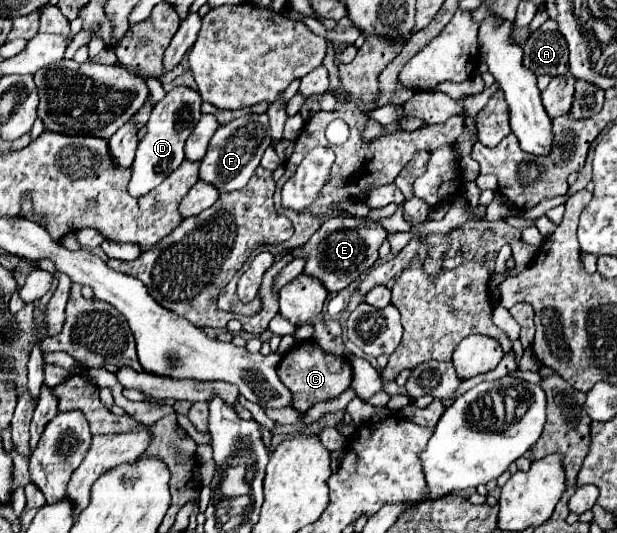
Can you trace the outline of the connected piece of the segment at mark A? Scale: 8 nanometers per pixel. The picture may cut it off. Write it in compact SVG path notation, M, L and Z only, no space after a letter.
M555 21L543 23L523 45L523 65L535 75L565 75L569 71L569 51L557 31Z

